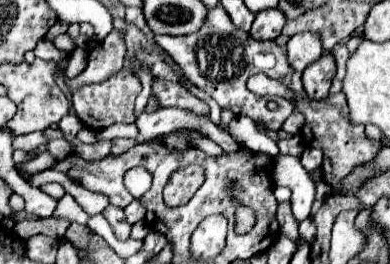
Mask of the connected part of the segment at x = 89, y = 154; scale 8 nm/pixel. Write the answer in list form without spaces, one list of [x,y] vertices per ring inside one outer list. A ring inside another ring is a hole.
[[[78,139],[72,141],[72,149],[78,155],[82,155],[84,159],[102,159],[110,153],[110,147],[112,147],[112,141],[96,141],[96,143],[90,143],[90,145],[84,145]]]

